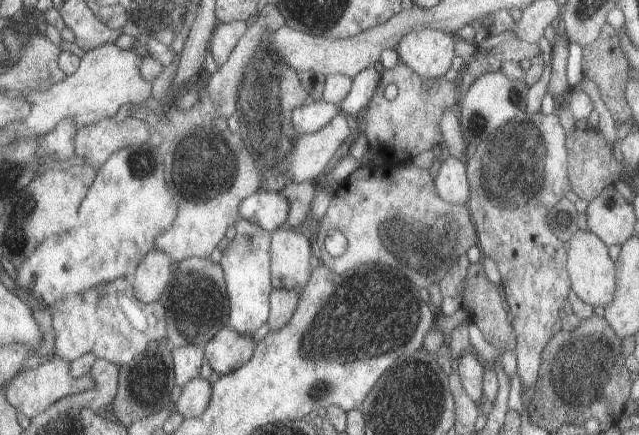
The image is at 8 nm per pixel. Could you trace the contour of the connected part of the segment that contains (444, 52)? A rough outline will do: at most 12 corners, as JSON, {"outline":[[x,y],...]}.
{"outline":[[424,28],[396,52],[424,80],[452,76],[458,38]]}

